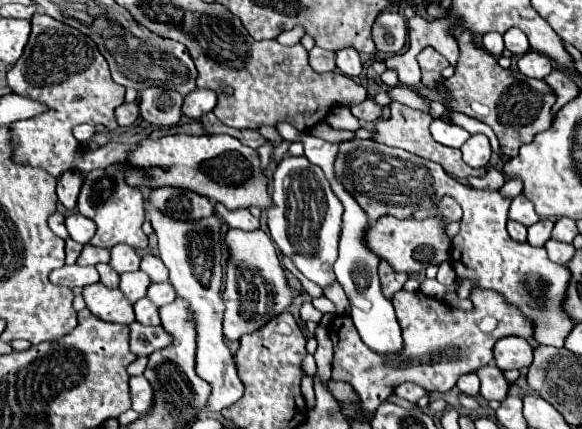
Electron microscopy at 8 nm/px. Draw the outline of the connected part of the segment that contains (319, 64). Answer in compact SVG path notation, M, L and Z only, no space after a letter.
M315 46L311 52L309 52L309 64L313 70L317 72L329 72L329 70L335 70L335 54L329 52L329 50L323 50L319 46Z

